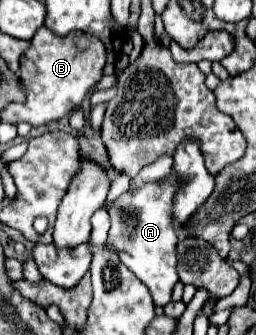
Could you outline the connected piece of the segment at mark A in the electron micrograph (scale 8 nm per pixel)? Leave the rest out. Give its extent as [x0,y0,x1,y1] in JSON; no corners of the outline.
[105,174,177,306]

